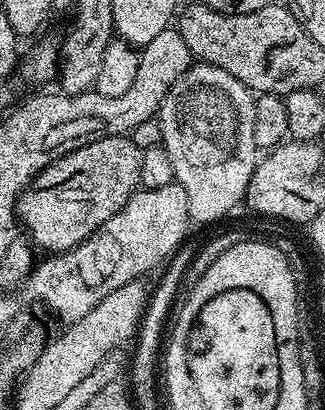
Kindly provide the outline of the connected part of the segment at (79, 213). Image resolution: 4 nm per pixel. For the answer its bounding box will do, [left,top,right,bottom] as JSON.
[17,135,143,254]

